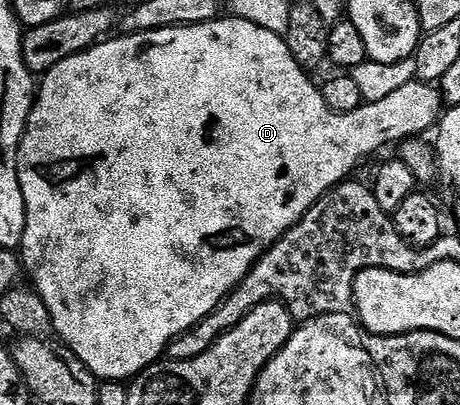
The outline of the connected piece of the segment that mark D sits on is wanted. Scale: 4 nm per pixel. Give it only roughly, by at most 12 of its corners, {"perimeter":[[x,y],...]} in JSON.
{"perimeter":[[246,19],[36,88],[19,258],[129,381],[332,187],[432,132]]}

